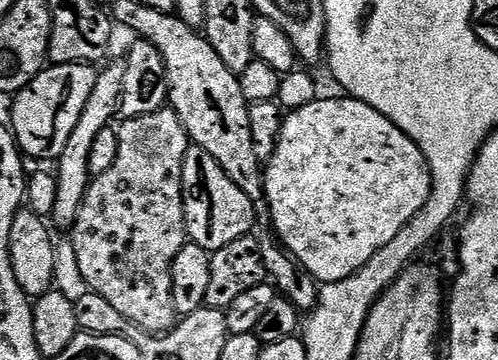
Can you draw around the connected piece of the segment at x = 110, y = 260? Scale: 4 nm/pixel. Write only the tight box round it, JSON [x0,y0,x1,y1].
[71,107,190,335]

